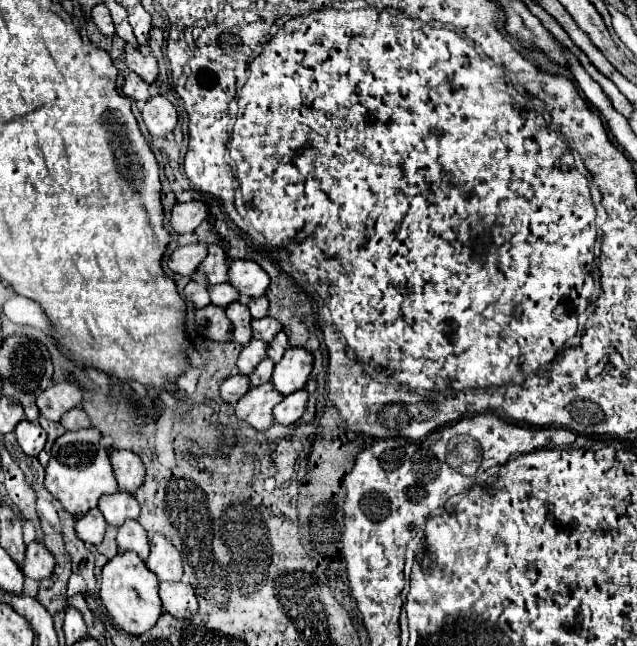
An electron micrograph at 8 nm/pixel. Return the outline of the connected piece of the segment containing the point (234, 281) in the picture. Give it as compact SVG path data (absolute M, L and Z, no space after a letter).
M233 260L229 266L229 284L235 286L241 296L263 296L269 282L269 274L253 260Z

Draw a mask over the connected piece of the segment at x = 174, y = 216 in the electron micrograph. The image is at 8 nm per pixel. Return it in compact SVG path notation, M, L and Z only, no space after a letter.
M199 200L175 204L175 208L171 212L171 226L179 234L195 232L195 228L207 218L207 214L209 214L209 206Z

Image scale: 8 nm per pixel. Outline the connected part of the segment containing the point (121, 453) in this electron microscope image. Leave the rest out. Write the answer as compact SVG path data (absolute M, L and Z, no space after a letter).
M111 450L111 464L115 470L115 478L125 492L135 492L145 478L145 468L141 458L129 450Z

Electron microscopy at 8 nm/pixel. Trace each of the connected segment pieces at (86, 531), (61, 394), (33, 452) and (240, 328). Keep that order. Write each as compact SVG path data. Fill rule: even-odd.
M93 508L93 510L89 510L87 514L83 514L83 516L77 520L75 534L77 534L85 544L97 546L97 544L101 544L101 540L103 540L105 526L107 526L107 522L105 522L103 514L99 514L99 508Z
M71 382L51 384L37 398L37 406L41 414L51 422L59 422L65 412L69 412L71 408L77 408L79 404L81 404L81 390Z
M27 420L19 422L19 426L15 428L15 436L27 456L37 456L47 442L47 432L37 422L27 422Z
M231 302L231 306L225 308L229 320L233 322L233 336L235 336L235 342L239 344L247 344L251 340L251 312L247 310L247 304L243 302Z

